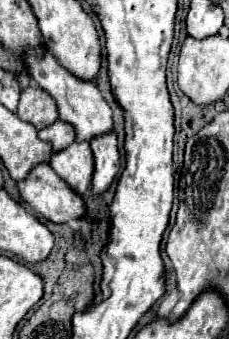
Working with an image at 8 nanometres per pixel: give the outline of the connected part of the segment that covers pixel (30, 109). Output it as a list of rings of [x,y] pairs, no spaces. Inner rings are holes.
[[[28,86],[18,104],[18,118],[34,124],[38,130],[54,124],[58,120],[58,106],[50,94],[38,86]]]

